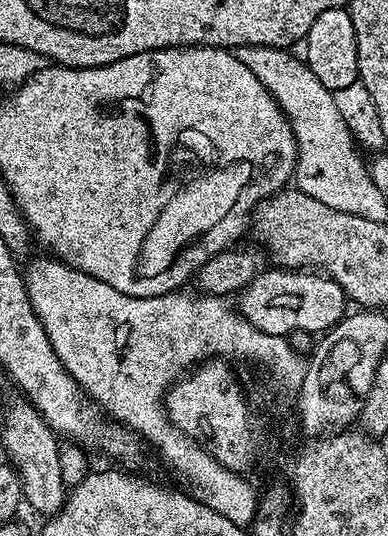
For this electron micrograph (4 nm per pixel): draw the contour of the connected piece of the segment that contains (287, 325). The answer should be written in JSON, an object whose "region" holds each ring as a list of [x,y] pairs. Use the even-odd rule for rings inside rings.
{"region":[[[268,268],[257,274],[237,299],[237,312],[244,319],[257,327],[257,331],[278,337],[293,333],[322,335],[342,321],[349,309],[349,298],[334,277],[306,269]]]}

